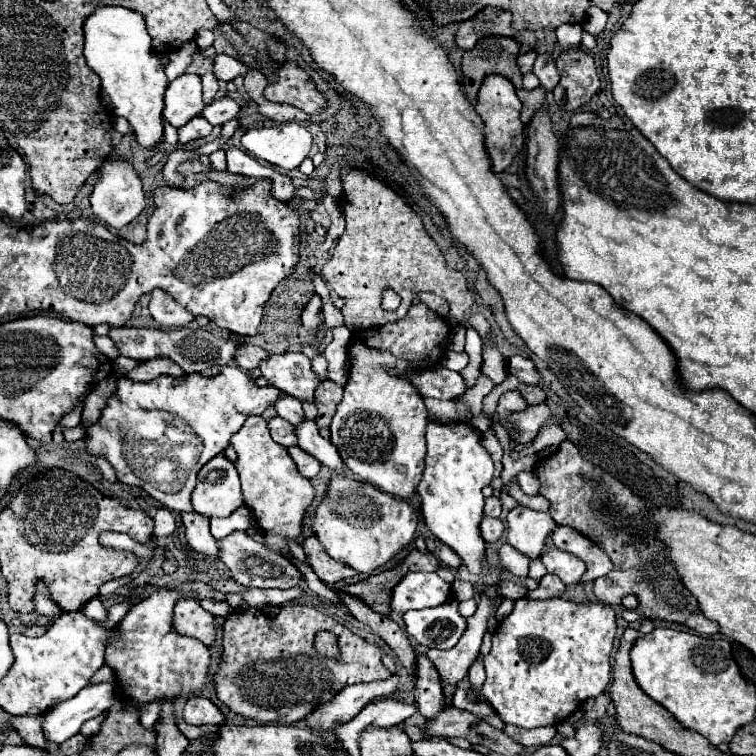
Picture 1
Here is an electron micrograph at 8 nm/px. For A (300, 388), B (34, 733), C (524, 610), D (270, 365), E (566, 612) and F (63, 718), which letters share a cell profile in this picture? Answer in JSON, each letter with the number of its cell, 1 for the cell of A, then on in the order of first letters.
{"A":1,"B":2,"C":3,"D":1,"E":3,"F":4}

